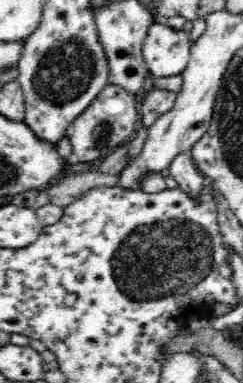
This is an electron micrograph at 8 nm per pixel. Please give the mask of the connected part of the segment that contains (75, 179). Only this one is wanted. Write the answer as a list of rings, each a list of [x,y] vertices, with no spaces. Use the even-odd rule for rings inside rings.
[[[100,171],[79,174],[70,174],[68,172],[45,191],[50,200],[49,204],[66,207],[75,202],[77,198],[80,198],[87,190],[96,186],[118,187],[118,179],[118,174],[110,175]]]

